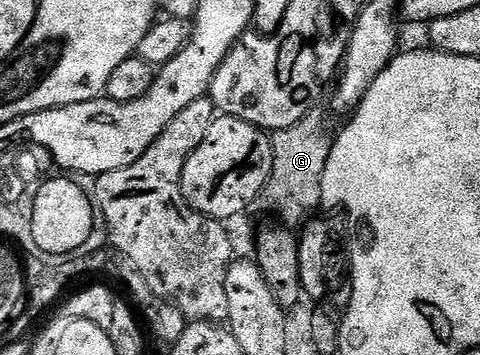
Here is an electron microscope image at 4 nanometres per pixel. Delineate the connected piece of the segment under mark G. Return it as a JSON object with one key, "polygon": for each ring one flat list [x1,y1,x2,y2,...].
{"polygon":[[317,108,311,112,311,114,308,114,307,117,302,119,298,124,291,125,290,128,286,129,278,129,276,131,273,131,271,133,271,139,272,139,272,151,274,152,274,164,271,165,271,174,270,174,270,180,268,181,267,187,266,187,266,196,269,197,273,204,276,206,279,214,282,216,280,218,281,223,285,225,288,229,301,229,305,222,311,217,316,211,314,211,317,207,321,207,321,196,322,196,322,176,325,175,325,168,326,168,326,162,329,160,330,152,332,151,332,143,334,141,333,135,330,133,326,133,326,116,322,112,323,109]]}

